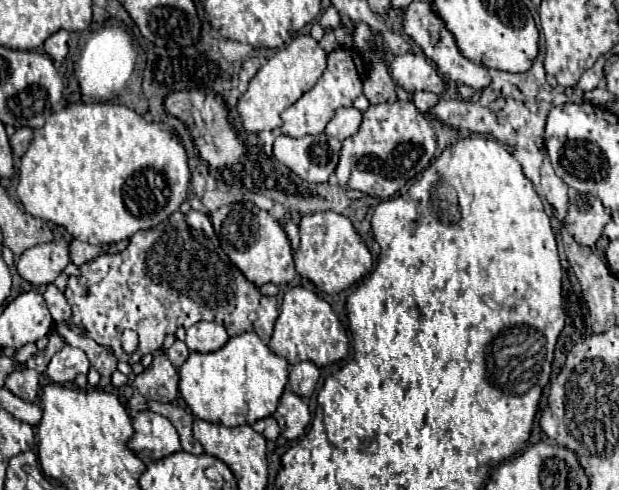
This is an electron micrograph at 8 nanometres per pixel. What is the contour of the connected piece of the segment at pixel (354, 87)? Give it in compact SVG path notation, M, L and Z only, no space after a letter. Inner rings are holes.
M334 49L328 53L328 67L324 69L320 81L304 93L292 107L288 107L282 113L282 133L290 137L304 137L304 135L318 135L324 131L328 121L334 117L336 109L340 107L352 107L354 99L362 95L362 75L358 71L358 65L354 57L360 59L360 65L364 65L362 57L354 49Z

